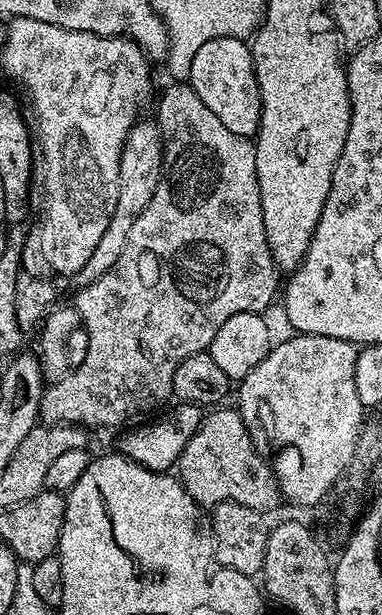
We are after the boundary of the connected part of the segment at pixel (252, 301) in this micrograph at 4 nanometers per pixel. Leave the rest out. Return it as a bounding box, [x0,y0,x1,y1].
[39,84,281,428]

